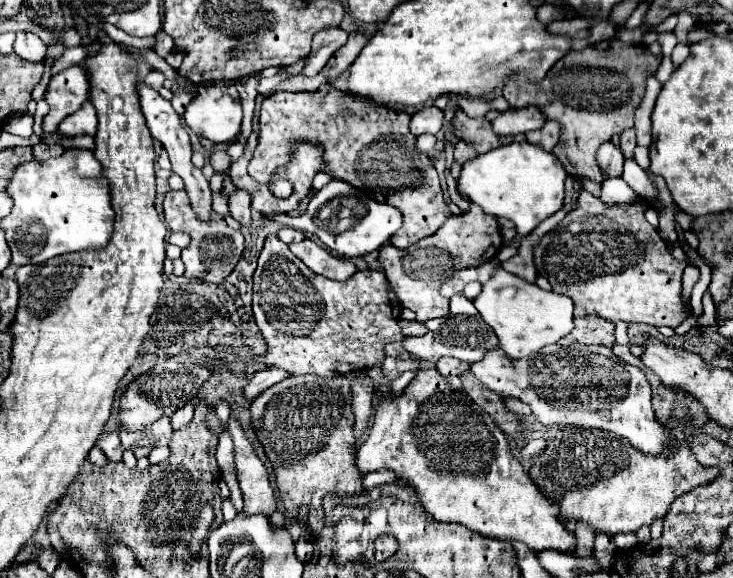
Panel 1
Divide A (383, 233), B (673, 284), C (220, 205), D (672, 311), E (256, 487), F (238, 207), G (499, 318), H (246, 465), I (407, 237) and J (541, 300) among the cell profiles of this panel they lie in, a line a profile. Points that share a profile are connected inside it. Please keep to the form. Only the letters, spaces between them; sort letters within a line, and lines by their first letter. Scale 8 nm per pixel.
A
B D
C
E H
F
G J
I

